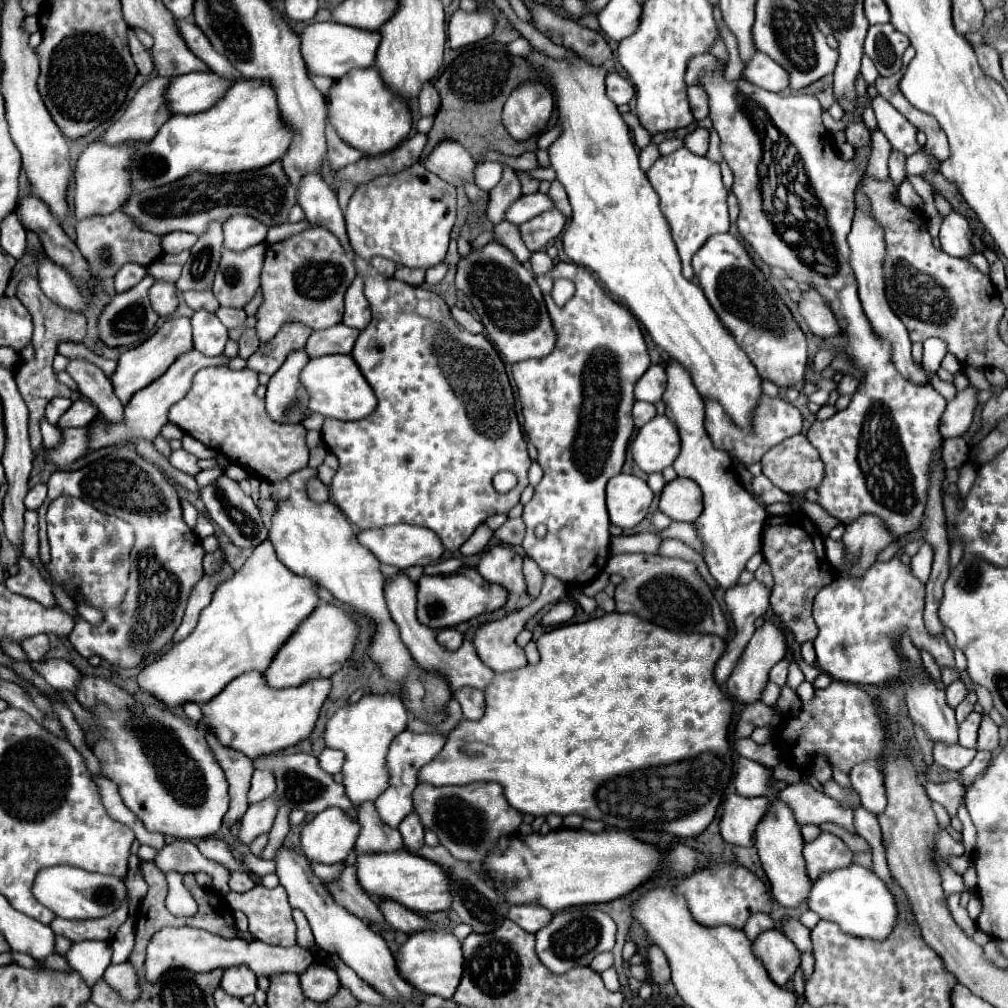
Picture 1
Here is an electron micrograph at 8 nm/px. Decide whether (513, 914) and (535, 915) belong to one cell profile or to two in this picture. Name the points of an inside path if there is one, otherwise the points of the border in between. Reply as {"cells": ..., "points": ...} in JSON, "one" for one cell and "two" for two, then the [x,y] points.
{"cells":"one","points":[[524,912]]}

